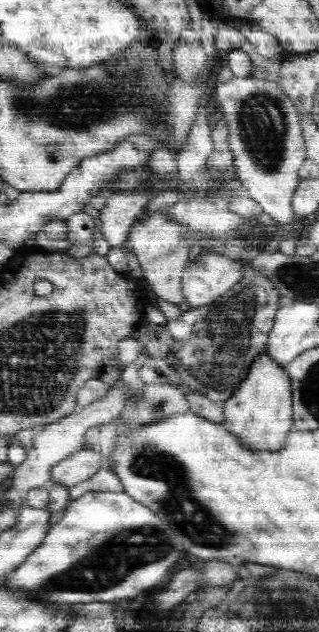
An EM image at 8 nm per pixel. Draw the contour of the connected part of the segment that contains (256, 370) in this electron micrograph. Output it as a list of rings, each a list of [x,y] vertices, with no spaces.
[[[262,349],[249,365],[244,380],[236,391],[225,400],[224,426],[244,442],[248,448],[258,450],[278,450],[284,447],[285,436],[293,427],[293,403],[291,400],[291,378],[280,363]]]

